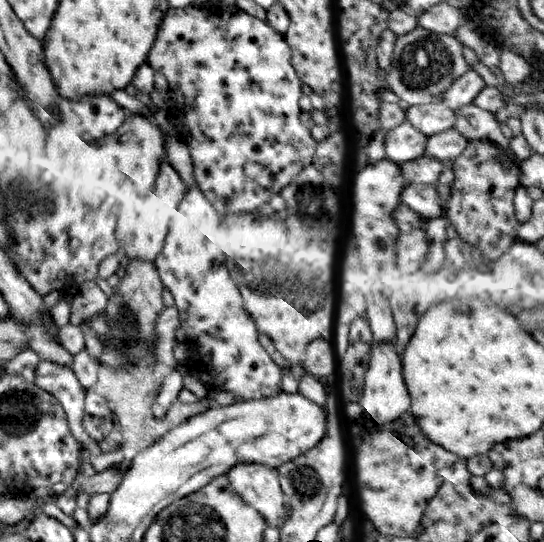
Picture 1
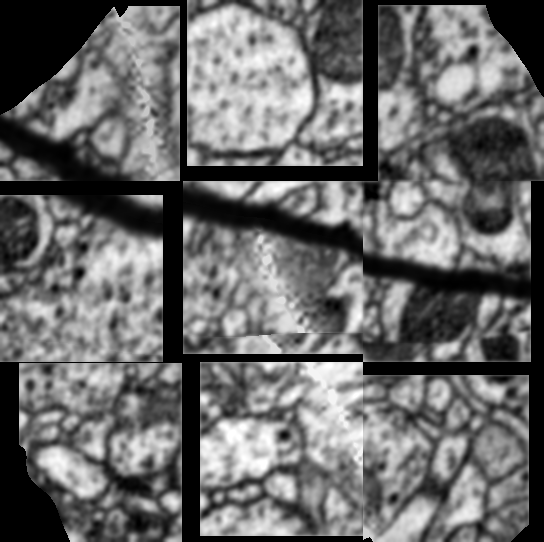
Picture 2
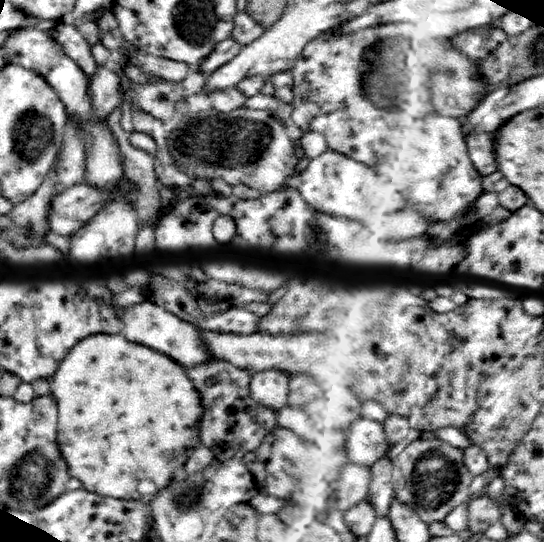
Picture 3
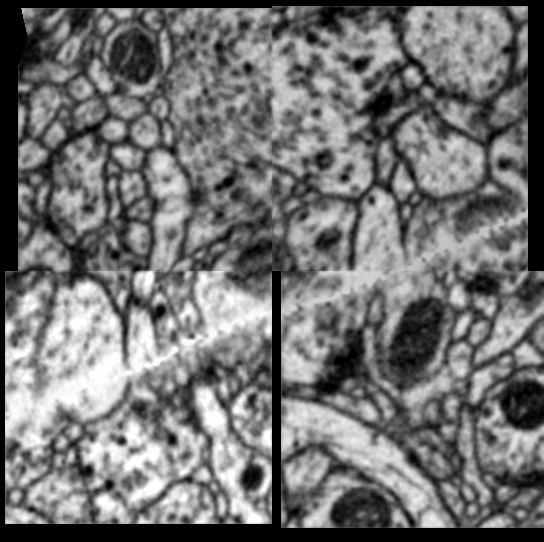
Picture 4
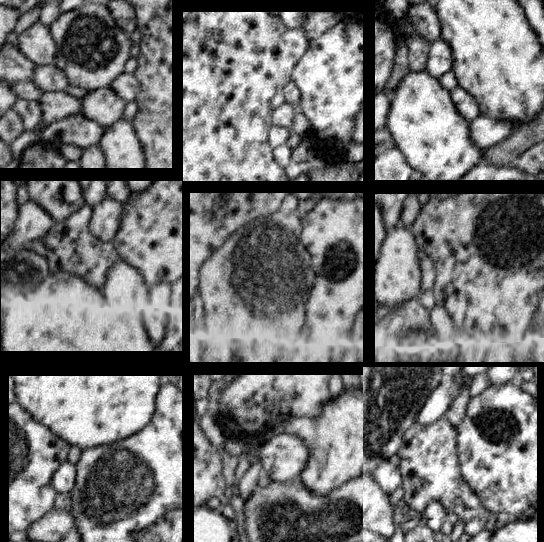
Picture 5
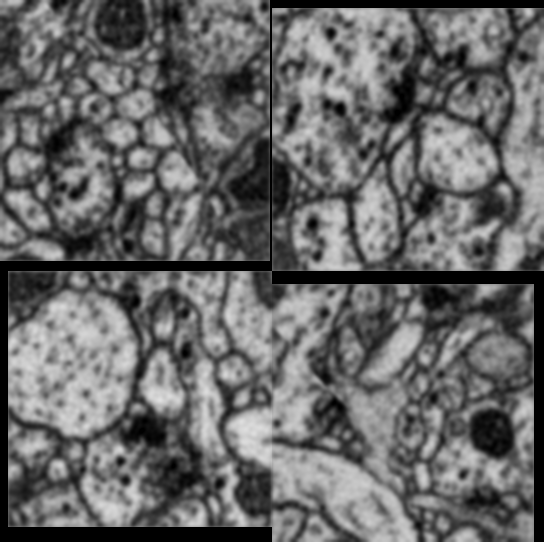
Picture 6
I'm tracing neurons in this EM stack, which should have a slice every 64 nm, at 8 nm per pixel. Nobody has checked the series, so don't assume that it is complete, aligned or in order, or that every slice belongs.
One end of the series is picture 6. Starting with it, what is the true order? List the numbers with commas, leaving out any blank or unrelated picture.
6, 1, 4, 3, 5, 2

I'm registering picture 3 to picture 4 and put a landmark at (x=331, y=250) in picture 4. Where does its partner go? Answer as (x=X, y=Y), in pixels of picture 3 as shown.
(x=319, y=238)

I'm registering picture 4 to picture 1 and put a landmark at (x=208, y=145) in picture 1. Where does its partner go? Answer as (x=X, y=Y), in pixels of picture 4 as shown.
(x=361, y=139)

